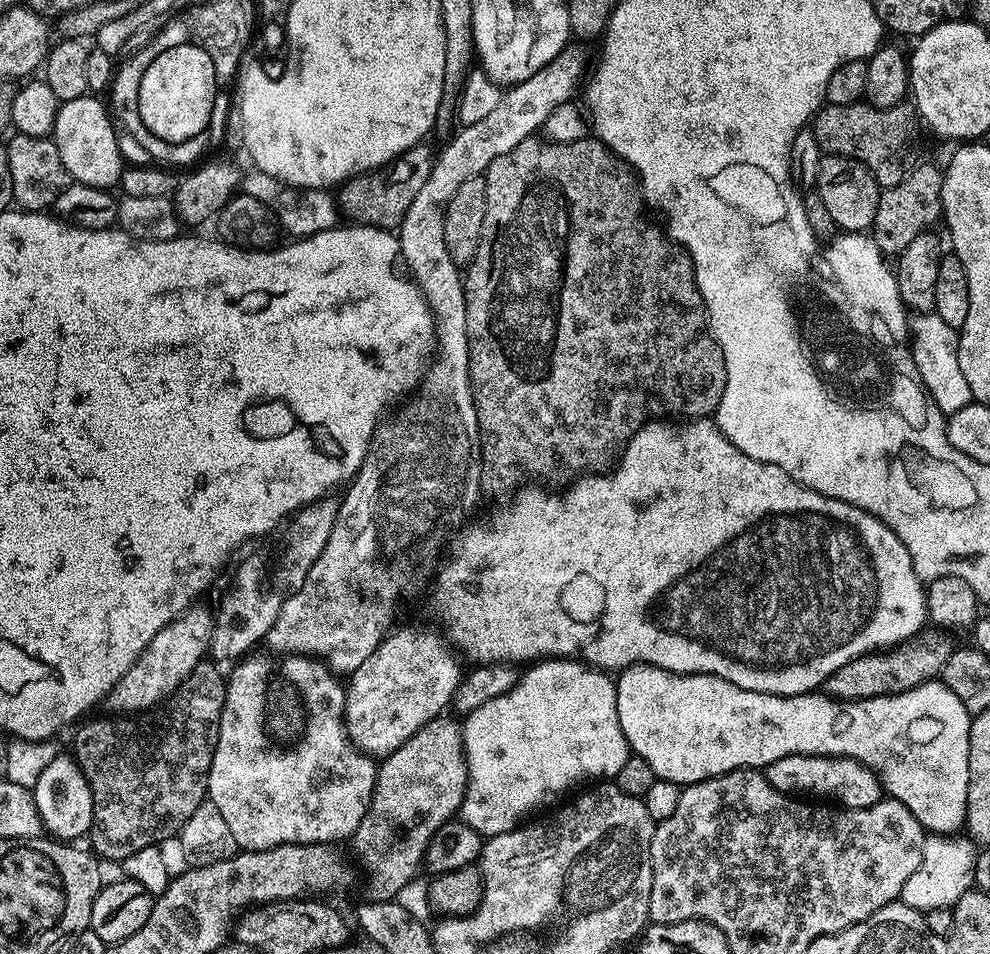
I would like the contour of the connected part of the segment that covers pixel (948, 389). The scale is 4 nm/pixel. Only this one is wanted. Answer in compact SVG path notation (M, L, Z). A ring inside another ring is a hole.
M935 311L918 314L911 319L910 347L914 366L918 366L920 381L924 383L924 390L928 393L931 403L945 414L957 412L973 403L970 386L966 386L966 377L958 367L959 341L959 331L946 326L946 322L942 322L942 318L938 318Z

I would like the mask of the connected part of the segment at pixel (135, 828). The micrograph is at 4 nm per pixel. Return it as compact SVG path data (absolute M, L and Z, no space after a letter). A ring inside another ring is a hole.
M201 662L194 666L192 673L173 689L172 695L151 710L139 714L93 715L88 718L93 720L85 719L75 729L77 732L72 736L70 755L90 788L90 848L101 861L122 862L130 858L130 854L142 850L142 846L163 845L163 840L168 840L171 836L173 839L190 818L190 814L194 814L194 810L198 810L198 806L205 803L212 748L216 745L216 731L220 725L226 683L222 672L220 676L215 667L219 668L212 662Z

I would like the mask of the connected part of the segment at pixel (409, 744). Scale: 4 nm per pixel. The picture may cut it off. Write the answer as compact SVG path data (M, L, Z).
M455 715L436 716L422 730L418 730L398 750L379 761L376 769L376 793L368 807L366 818L358 826L354 837L356 852L362 856L372 871L368 892L372 900L395 901L396 896L416 875L424 864L424 855L434 834L460 811L460 804L468 789L468 761L464 756L464 729Z

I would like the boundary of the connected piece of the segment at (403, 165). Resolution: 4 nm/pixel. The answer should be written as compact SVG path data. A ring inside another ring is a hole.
M421 142L414 148L397 156L395 160L377 168L375 172L364 172L344 181L342 191L338 194L342 210L353 216L351 219L358 224L367 224L369 228L399 229L406 212L413 204L414 198L431 173L434 152L427 148L427 143Z

